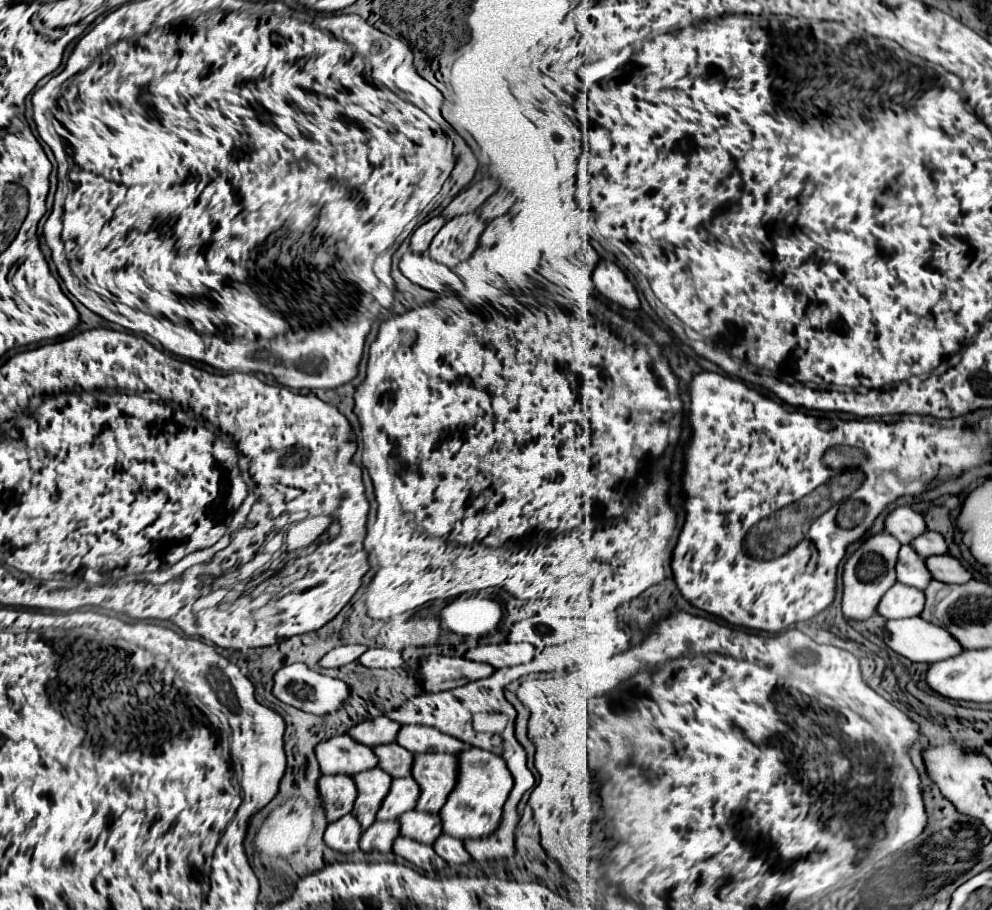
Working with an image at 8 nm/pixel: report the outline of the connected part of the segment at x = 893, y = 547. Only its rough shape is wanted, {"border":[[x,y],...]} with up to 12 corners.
{"border":[[875,534],[843,568],[843,614],[867,620],[897,582],[901,544]]}

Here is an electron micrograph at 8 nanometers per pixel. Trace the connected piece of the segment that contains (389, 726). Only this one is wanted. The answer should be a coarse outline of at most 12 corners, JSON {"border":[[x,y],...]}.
{"border":[[387,716],[349,728],[349,736],[371,748],[395,742],[399,724]]}

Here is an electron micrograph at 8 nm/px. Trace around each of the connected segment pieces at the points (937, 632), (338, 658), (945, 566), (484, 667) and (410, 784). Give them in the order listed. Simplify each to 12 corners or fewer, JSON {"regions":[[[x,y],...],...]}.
{"regions":[[[921,616],[887,620],[885,644],[913,662],[963,646]],[[361,644],[337,646],[319,662],[323,668],[337,668],[359,660],[367,650]],[[929,556],[935,580],[965,584],[973,576],[953,556]],[[429,656],[413,674],[429,692],[487,678],[491,664]],[[395,778],[377,820],[397,820],[413,810],[419,784]]]}

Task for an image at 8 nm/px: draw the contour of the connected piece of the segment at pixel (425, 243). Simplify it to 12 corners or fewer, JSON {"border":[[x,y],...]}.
{"border":[[443,214],[419,226],[411,236],[411,250],[425,252],[443,228]]}

